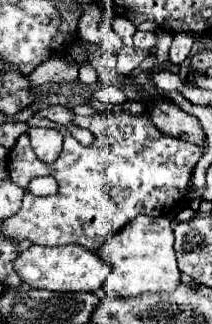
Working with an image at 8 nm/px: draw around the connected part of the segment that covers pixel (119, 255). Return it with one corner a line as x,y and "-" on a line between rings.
137,216
127,222
119,232
115,232
105,244
99,248
99,258
111,266
111,274
103,284
103,290
109,296
137,296
141,292
161,292
173,290
179,284
179,268
175,262
173,250
173,228
171,218
153,218
153,216

